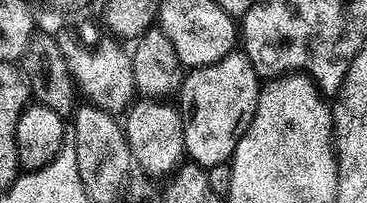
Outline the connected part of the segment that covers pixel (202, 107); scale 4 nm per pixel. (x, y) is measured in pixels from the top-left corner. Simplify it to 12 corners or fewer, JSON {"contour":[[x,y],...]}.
{"contour":[[242,50],[179,87],[186,158],[226,163],[261,80]]}

